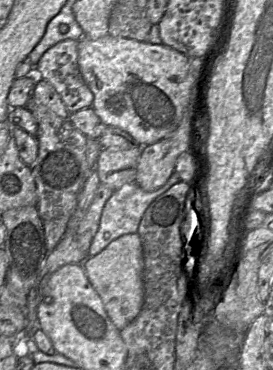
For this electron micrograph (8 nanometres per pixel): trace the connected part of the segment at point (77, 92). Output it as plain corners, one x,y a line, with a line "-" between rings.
74,39
58,42
34,66
34,74
53,85
70,113
93,104
93,93
79,68
78,44

